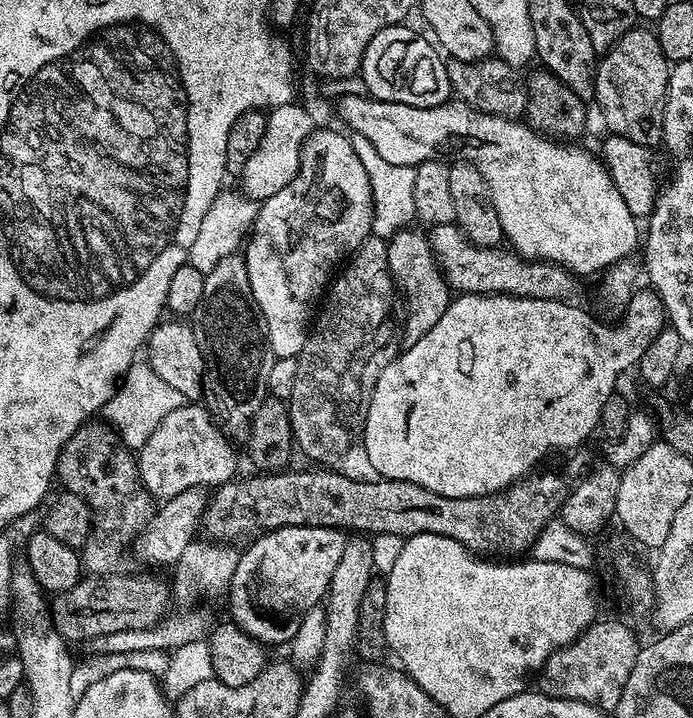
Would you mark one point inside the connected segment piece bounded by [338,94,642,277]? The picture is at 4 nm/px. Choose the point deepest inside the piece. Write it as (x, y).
(556, 201)

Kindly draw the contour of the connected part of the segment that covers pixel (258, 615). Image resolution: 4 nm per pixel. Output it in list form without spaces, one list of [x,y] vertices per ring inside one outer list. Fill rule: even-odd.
[[[290,526],[255,537],[245,547],[249,548],[240,552],[240,561],[226,589],[228,608],[232,611],[231,623],[246,630],[246,634],[250,634],[250,638],[259,644],[287,645],[297,633],[306,612],[319,605],[327,596],[330,578],[334,578],[334,569],[342,560],[342,550],[346,549],[347,544],[345,533],[339,528],[322,526]]]

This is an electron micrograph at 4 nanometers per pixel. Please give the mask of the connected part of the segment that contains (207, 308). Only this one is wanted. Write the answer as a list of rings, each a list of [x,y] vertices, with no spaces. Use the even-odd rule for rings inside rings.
[[[243,255],[222,258],[214,270],[207,272],[202,298],[191,314],[190,323],[207,361],[202,404],[232,442],[247,441],[249,422],[258,414],[258,406],[270,396],[267,379],[274,357],[268,350]]]

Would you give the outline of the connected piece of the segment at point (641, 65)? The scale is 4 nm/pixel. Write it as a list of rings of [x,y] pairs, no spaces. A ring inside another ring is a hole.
[[[637,26],[622,34],[619,42],[601,55],[596,65],[594,100],[600,103],[600,112],[608,123],[607,131],[622,138],[630,138],[630,142],[659,145],[664,139],[664,100],[668,96],[669,71],[670,62],[666,54],[662,54],[662,46],[651,27]]]

